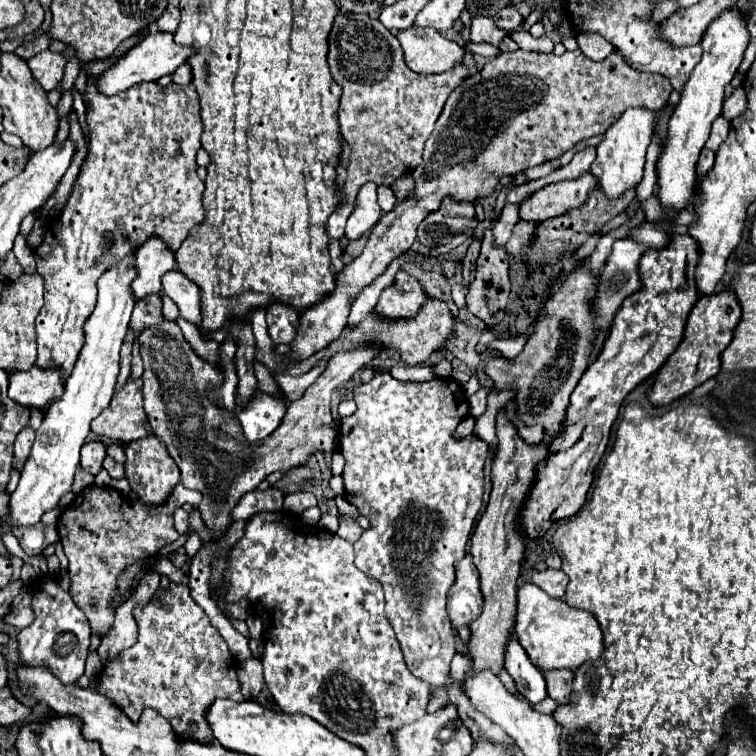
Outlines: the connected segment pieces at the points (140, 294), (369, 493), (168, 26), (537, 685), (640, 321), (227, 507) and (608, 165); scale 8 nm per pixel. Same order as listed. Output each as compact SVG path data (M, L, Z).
M149 238L145 246L135 252L137 278L131 282L131 292L137 300L159 294L161 278L175 268L175 254L167 248L167 244L159 238Z
M379 372L371 382L365 382L365 384L357 384L353 390L353 400L357 402L357 410L355 414L351 416L343 416L339 420L339 452L345 456L345 470L343 470L343 482L345 482L345 500L349 504L353 504L361 516L369 518L371 526L369 530L363 530L361 538L355 542L355 564L359 570L363 570L365 574L373 576L375 580L381 582L383 590L385 590L385 602L387 602L387 618L397 634L397 640L401 644L401 650L405 654L405 662L409 666L409 670L431 684L431 690L439 688L439 686L445 686L449 690L449 704L457 704L459 708L459 716L461 720L465 722L465 726L469 726L471 730L471 736L473 740L489 740L489 742L509 742L511 738L501 730L501 726L489 722L489 718L485 718L481 712L477 712L469 698L463 694L463 686L461 684L455 684L447 678L447 672L449 672L449 664L455 656L455 630L449 622L449 616L445 612L445 604L447 604L447 592L449 588L453 586L453 578L455 578L455 562L457 558L465 558L467 554L467 540L471 536L471 530L473 530L473 524L477 520L477 514L481 510L481 504L483 504L483 466L485 466L485 458L487 458L487 452L489 452L489 444L483 442L481 438L477 436L469 436L469 438L455 438L455 430L457 430L457 424L467 416L469 412L469 402L467 402L467 396L465 396L465 390L455 382L455 380L447 380L447 378L433 378L429 382L401 382L397 378L393 378L389 372Z
M169 4L165 8L165 14L157 20L157 28L159 30L165 30L165 32L175 32L177 26L179 26L179 20L181 20L181 14L179 14L179 8Z
M515 632L511 634L505 648L505 670L511 674L517 690L525 696L525 700L529 700L531 704L539 704L547 698L545 676L539 668L531 664L529 656L519 646Z
M673 234L667 246L643 252L639 260L641 288L629 294L617 310L603 350L571 394L565 430L551 442L553 456L537 466L529 502L525 502L525 510L521 512L521 528L529 538L545 534L553 520L573 516L585 504L593 484L593 472L605 454L611 426L617 420L625 396L663 366L679 346L687 316L701 296L695 282L695 268L701 258L699 250L699 242L689 234Z
M147 328L141 336L141 356L143 356L143 408L151 424L151 432L167 446L169 456L177 462L181 470L181 484L185 488L199 490L203 502L199 512L205 520L205 526L213 530L213 538L225 534L231 524L231 510L249 490L255 490L265 476L271 472L283 470L289 472L297 466L303 466L309 456L335 450L337 430L333 428L335 420L331 418L329 402L331 394L339 384L351 380L355 372L367 366L383 348L379 344L369 344L361 350L341 352L329 360L323 374L305 390L305 394L289 402L287 414L281 426L261 442L245 442L237 418L221 412L207 396L207 384L221 382L221 372L211 366L207 360L199 358L195 350L185 342L181 334L181 344L167 348L159 342L159 336L153 334L155 328Z
M645 106L627 108L603 134L603 140L597 146L597 158L591 164L591 174L597 174L599 186L609 198L617 198L625 190L641 182L643 166L645 166L645 152L647 152L647 146L651 144L655 116L657 116L657 110L649 110Z

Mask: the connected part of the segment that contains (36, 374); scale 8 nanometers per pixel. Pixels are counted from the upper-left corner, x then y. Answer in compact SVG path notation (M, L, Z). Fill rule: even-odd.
M33 366L31 370L15 372L9 378L9 398L31 408L43 408L53 404L65 392L65 382L61 382L61 370L41 370Z

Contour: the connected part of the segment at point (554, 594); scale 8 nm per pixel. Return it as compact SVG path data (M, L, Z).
M547 568L545 572L533 572L531 580L539 588L543 588L551 598L563 598L565 588L569 584L569 578L565 576L565 572L563 570L553 570L553 568Z

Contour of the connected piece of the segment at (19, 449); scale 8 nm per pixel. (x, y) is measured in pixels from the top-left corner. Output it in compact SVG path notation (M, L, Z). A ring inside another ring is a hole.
M31 424L25 426L25 430L21 430L21 432L17 434L17 440L15 440L15 452L13 452L13 456L15 456L13 466L15 466L15 468L19 468L19 470L23 468L25 458L29 456L29 450L31 450L33 440L35 440L35 430L31 428Z

